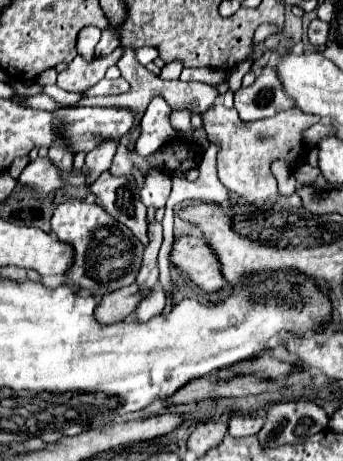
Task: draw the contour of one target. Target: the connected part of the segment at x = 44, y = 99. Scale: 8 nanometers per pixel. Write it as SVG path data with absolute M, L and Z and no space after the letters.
M39 93L39 95L35 95L35 97L29 97L23 105L27 105L27 107L37 107L37 109L43 109L43 111L63 109L63 105L55 103L55 101L53 101L49 95L45 95L45 93Z

